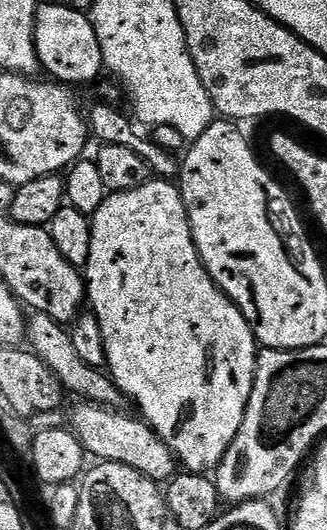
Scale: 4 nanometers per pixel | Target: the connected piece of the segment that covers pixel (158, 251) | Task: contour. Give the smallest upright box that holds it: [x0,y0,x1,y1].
[86,177,258,473]

